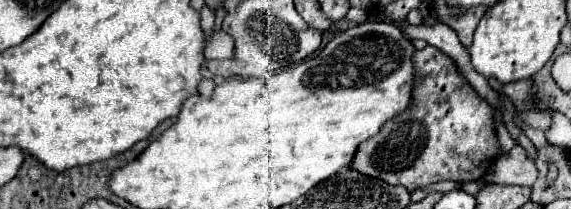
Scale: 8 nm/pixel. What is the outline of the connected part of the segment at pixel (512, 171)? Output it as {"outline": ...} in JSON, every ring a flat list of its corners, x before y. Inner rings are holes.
{"outline":[[519,144,510,150,510,154,498,158,484,174,484,180,492,184,518,184,528,188,537,178,538,170,534,162,529,159,528,154]]}

